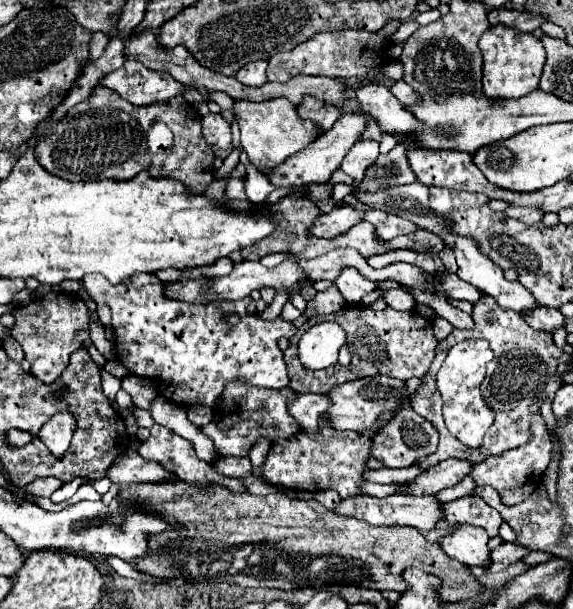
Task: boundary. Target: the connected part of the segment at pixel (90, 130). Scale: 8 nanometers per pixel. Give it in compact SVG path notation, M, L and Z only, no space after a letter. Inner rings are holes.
M96 86L88 100L76 104L76 108L68 110L68 116L56 124L56 132L48 132L44 140L36 146L36 160L54 176L60 176L70 182L78 180L130 180L138 172L148 172L152 178L164 176L164 178L176 178L184 182L188 192L192 194L202 194L208 184L214 180L212 172L212 160L214 154L208 148L204 136L202 136L202 124L200 116L194 112L192 104L188 104L182 96L174 96L172 100L164 104L152 104L152 106L134 106L128 104L124 98L120 98L116 92L110 92L108 88ZM154 124L166 124L170 138L158 140L158 146L154 144L150 148L146 136Z

